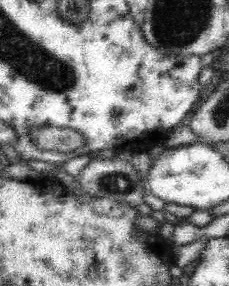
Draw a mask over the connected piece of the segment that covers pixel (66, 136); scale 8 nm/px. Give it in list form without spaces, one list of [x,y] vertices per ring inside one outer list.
[[[52,126],[34,128],[30,132],[32,142],[40,150],[72,153],[83,144],[82,134],[73,129],[60,129]]]

